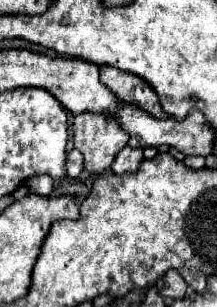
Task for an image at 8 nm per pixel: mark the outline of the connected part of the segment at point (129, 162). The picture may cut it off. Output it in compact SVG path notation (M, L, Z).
M124 147L118 157L112 163L112 171L116 175L124 175L124 173L134 173L138 169L138 165L142 163L142 149L132 149L132 147Z

